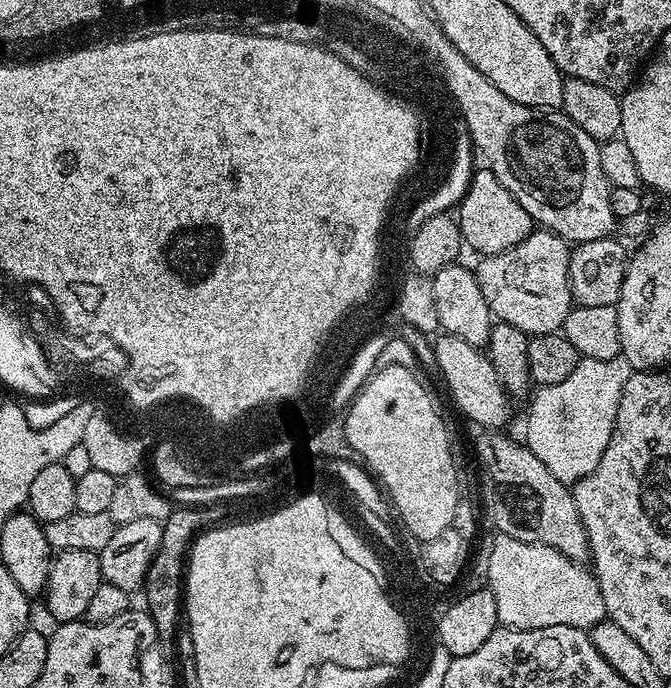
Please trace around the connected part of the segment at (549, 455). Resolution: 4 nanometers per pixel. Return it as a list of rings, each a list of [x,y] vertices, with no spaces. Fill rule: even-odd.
[[[624,356],[609,360],[580,358],[574,372],[562,382],[537,387],[531,393],[528,408],[528,449],[550,470],[555,478],[569,486],[586,478],[602,462],[602,454],[614,430],[622,386],[632,377],[633,369]]]

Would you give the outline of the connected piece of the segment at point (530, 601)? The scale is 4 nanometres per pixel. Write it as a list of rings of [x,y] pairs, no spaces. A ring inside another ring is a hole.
[[[497,535],[491,541],[487,587],[498,602],[500,624],[510,628],[574,626],[591,630],[606,613],[595,575],[557,549]]]

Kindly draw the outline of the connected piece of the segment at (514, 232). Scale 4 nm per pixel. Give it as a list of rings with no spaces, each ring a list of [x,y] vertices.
[[[480,166],[480,169],[477,167],[473,171],[468,192],[458,205],[458,223],[463,243],[480,252],[481,257],[502,254],[518,246],[534,228],[534,221],[526,214],[526,210],[522,210],[510,190],[498,182],[492,169],[487,166]]]

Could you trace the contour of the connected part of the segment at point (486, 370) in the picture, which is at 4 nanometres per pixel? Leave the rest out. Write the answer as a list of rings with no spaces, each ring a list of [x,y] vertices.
[[[440,334],[435,340],[436,364],[440,367],[440,372],[444,375],[444,384],[448,387],[453,402],[460,407],[461,414],[469,416],[474,423],[481,424],[479,426],[481,429],[503,429],[505,427],[503,424],[508,420],[510,399],[487,355],[477,345],[462,338]]]

